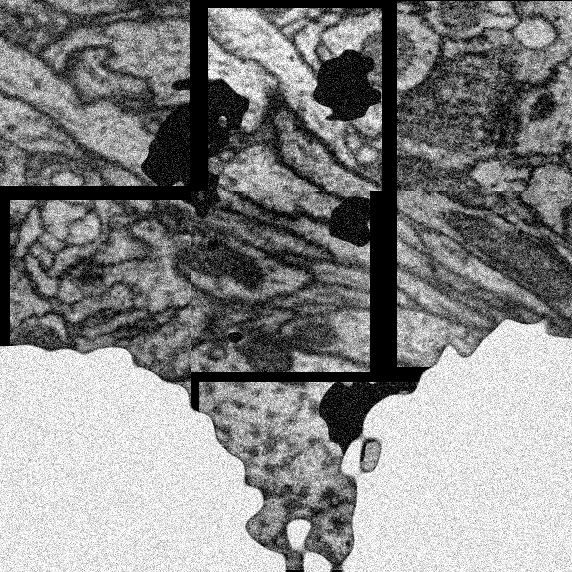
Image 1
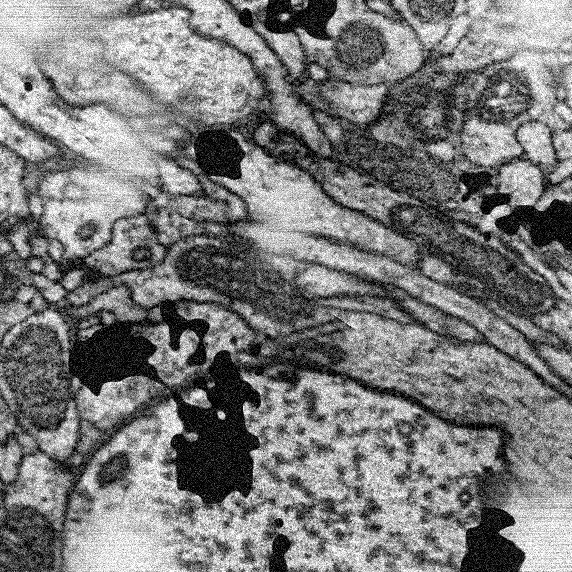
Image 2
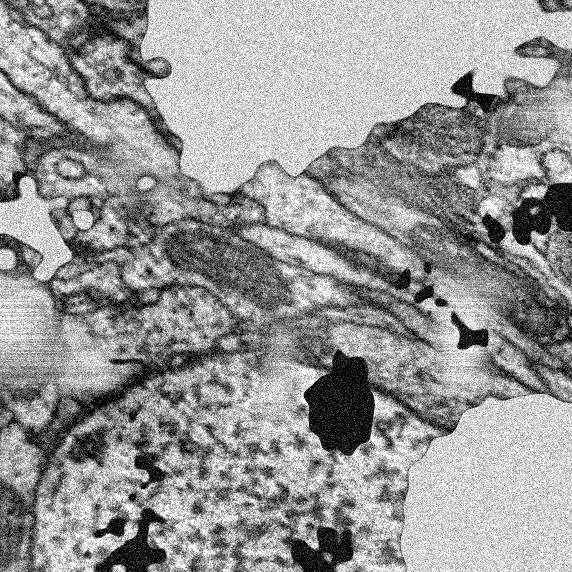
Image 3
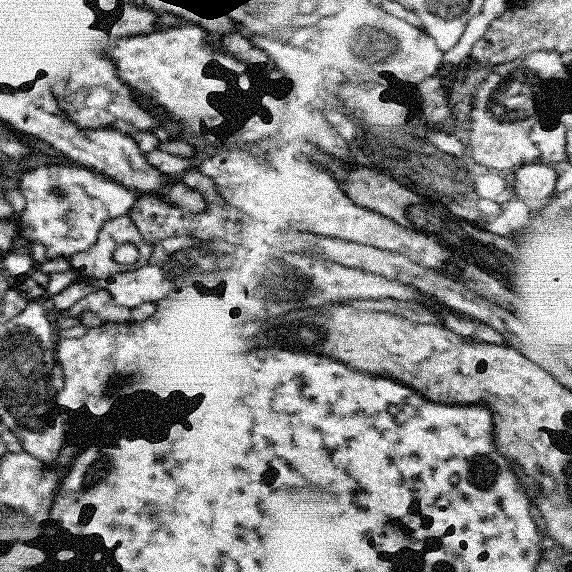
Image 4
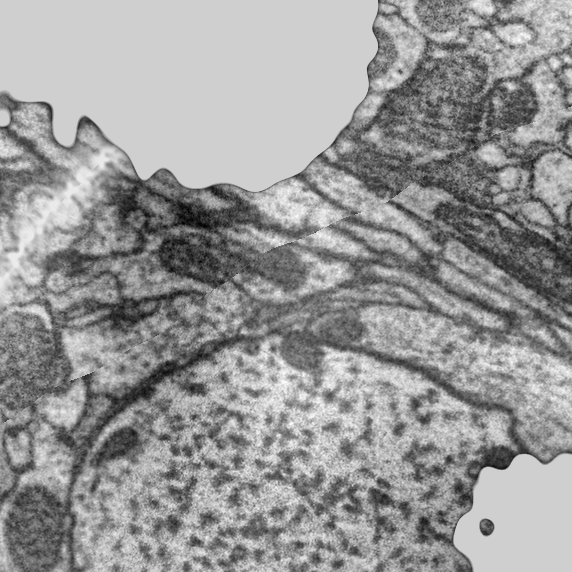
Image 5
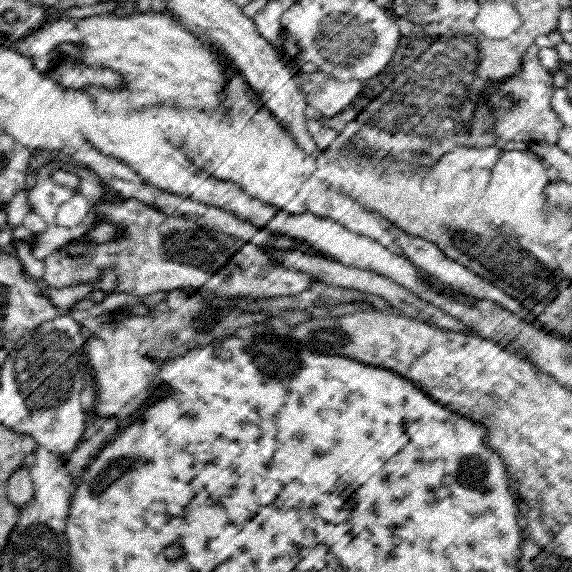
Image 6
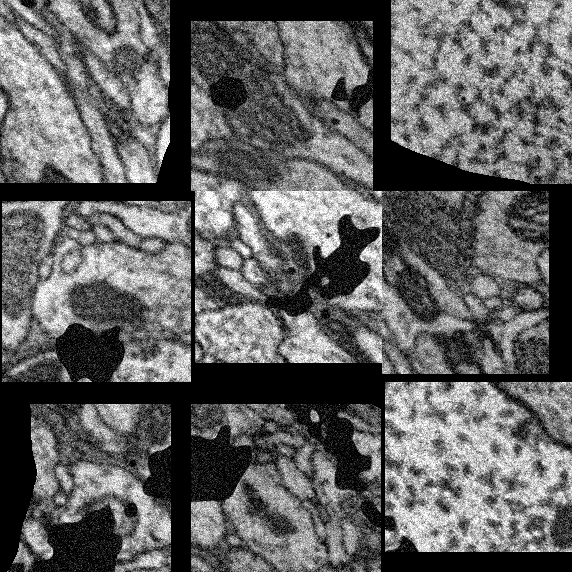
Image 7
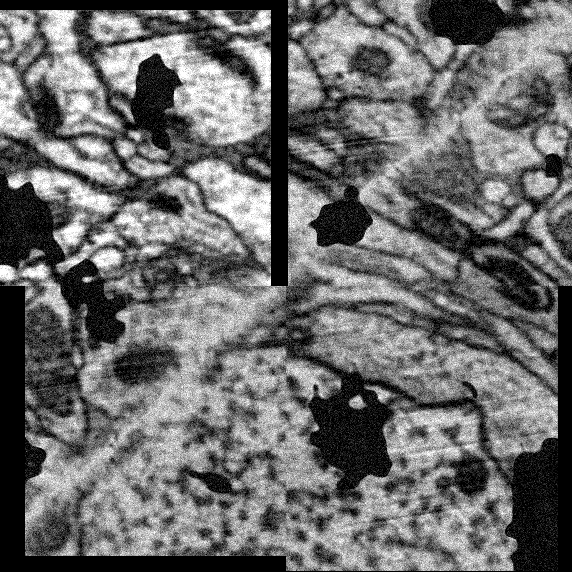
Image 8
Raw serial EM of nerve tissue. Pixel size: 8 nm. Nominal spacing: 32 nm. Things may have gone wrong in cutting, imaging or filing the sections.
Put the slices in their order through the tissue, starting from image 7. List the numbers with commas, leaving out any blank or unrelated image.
7, 8, 4, 2, 3, 5, 1, 6

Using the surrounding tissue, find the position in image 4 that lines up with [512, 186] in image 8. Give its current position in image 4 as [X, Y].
[508, 182]

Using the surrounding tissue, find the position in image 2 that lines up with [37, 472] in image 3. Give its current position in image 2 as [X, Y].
[63, 497]

